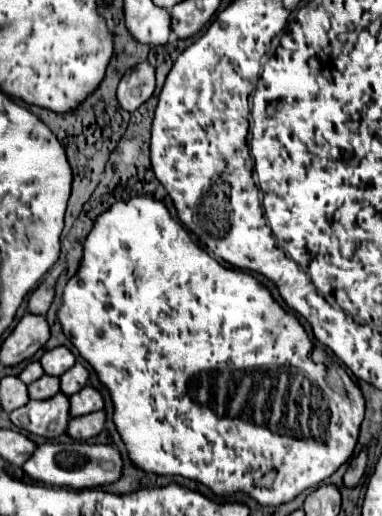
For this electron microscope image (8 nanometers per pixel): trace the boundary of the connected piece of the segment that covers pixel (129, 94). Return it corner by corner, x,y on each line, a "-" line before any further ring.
146,60
134,68
130,68
120,84
118,84
118,102
124,106
124,110
134,112
140,104
144,104
156,88
156,70

